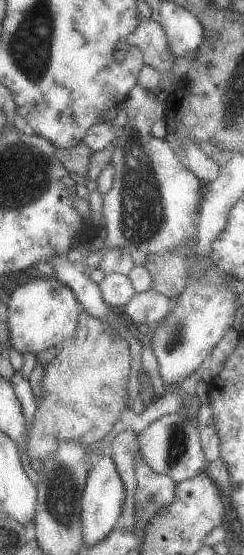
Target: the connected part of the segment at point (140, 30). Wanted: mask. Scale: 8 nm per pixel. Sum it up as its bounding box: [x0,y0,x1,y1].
[126,20,174,73]

